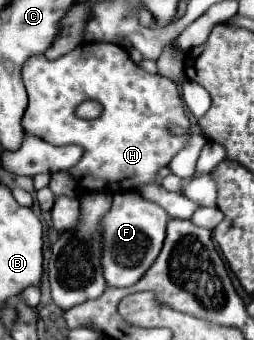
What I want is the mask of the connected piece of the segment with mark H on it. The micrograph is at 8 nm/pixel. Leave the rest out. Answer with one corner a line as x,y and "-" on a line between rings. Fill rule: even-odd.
81,44
79,50
75,48
73,52
53,62
47,60
45,56
35,56
23,66
23,82
29,94
29,106
23,116
25,130
54,146
76,144
83,148
81,162
71,170
73,176
91,174
95,178
101,178
103,182
127,180
129,188
139,188
141,184
155,182
157,170
167,166
189,138
189,134
175,136
169,130
171,124
183,128
191,126
175,82
141,70
129,58
127,50
117,44
-
87,98
99,100
103,104
103,114
95,120
81,120
73,114
75,106

